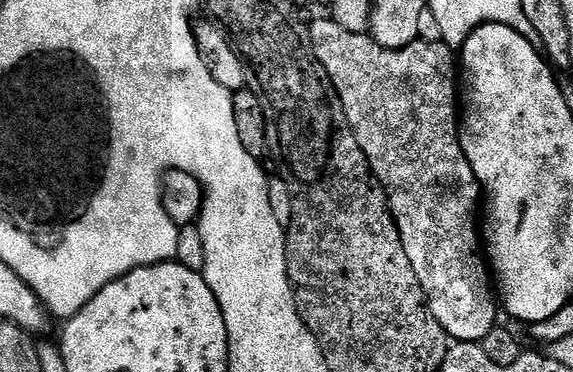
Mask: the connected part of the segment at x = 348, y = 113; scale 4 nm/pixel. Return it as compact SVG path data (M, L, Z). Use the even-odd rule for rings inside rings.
M324 17L324 19L316 19L312 24L308 27L308 35L306 31L306 39L310 44L311 54L314 56L315 62L318 64L319 70L323 72L326 76L327 82L330 84L331 90L334 92L335 98L338 100L339 110L342 112L343 122L346 124L349 131L351 131L352 135L358 141L358 145L362 149L362 153L366 157L366 161L368 162L368 168L372 170L373 176L382 188L384 192L385 199L388 200L388 209L392 213L392 219L396 223L396 228L398 229L398 233L400 234L400 244L402 245L402 249L406 253L406 257L410 261L410 265L414 269L414 277L418 277L418 281L420 282L420 288L424 290L424 298L426 300L426 306L429 311L431 311L432 316L436 318L438 321L438 325L444 330L445 335L448 336L449 340L459 341L462 343L479 343L481 339L486 337L486 333L490 333L493 327L497 326L498 319L496 319L496 307L498 311L498 303L494 298L494 287L490 282L489 272L486 270L485 260L482 258L482 243L478 238L478 223L476 227L476 202L481 202L482 199L482 188L479 183L476 182L476 174L472 172L470 169L468 162L466 161L466 157L462 153L462 149L460 148L460 133L458 130L458 63L454 58L453 48L449 47L447 43L443 41L433 41L433 42L423 42L417 41L411 43L410 45L406 45L402 49L386 49L382 45L378 45L376 40L369 37L367 34L359 35L358 33L350 33L346 29L342 29L342 25L338 25L335 21L332 20L331 17Z

